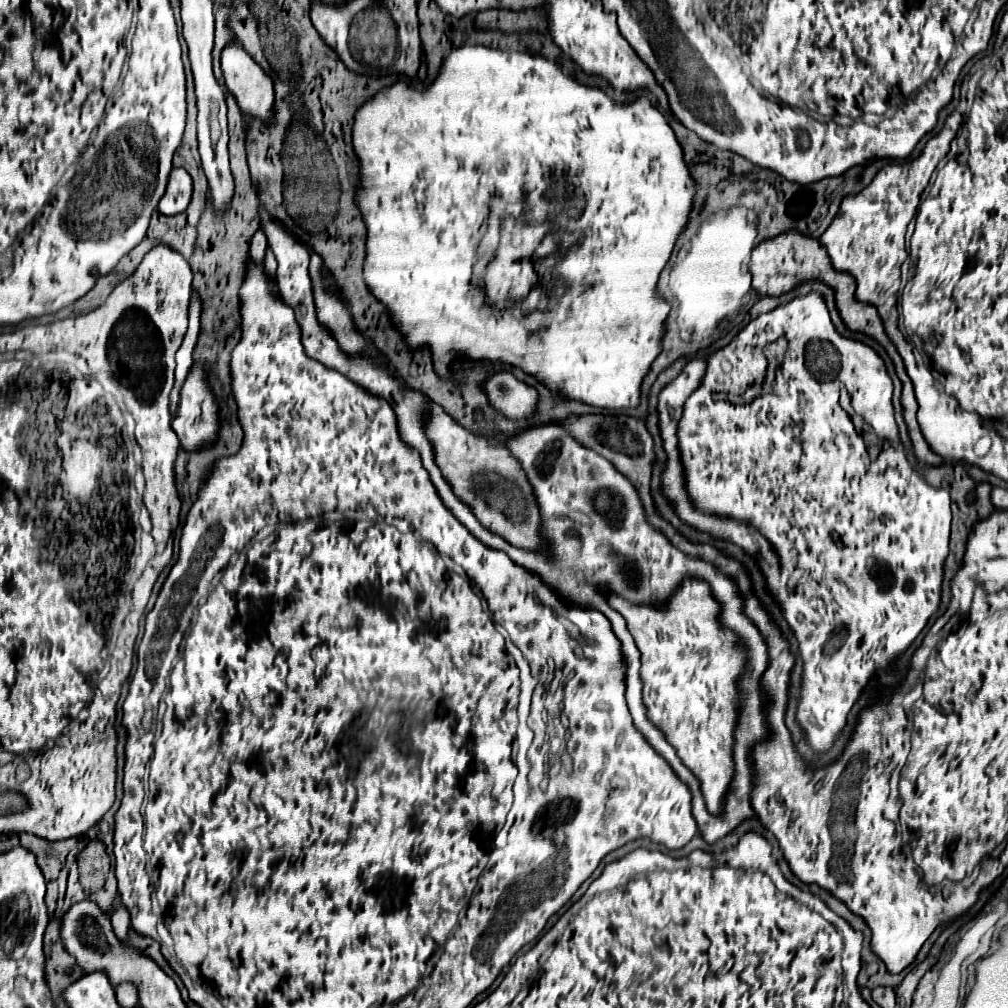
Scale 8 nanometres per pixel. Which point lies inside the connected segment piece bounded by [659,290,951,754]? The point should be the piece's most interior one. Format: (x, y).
(740, 458)

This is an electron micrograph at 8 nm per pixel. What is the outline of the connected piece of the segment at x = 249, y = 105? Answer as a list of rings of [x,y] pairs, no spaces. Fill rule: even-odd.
[[[233,42],[229,44],[223,54],[221,54],[221,68],[223,68],[223,78],[227,84],[227,90],[235,96],[239,108],[247,116],[255,116],[263,122],[267,122],[273,116],[275,108],[275,96],[273,96],[273,78],[243,50],[241,44]]]

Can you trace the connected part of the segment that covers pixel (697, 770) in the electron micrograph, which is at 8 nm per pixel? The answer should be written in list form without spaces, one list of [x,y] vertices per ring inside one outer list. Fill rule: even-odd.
[[[683,580],[665,612],[635,606],[615,594],[611,594],[609,604],[625,616],[641,650],[643,698],[649,720],[665,732],[669,742],[677,746],[683,764],[701,780],[707,808],[719,812],[723,790],[733,776],[735,682],[742,676],[747,660],[742,640],[721,626],[719,603],[703,580]]]

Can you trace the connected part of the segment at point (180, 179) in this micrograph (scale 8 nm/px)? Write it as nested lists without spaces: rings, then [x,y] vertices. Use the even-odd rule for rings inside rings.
[[[173,168],[173,172],[169,174],[167,192],[159,202],[157,210],[167,216],[183,212],[191,200],[191,192],[193,192],[193,180],[189,172],[185,168]]]

